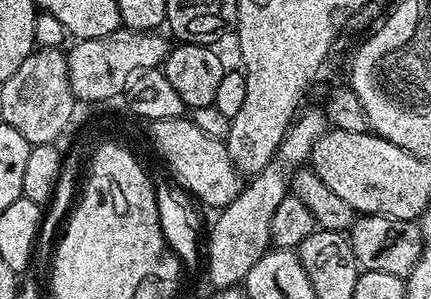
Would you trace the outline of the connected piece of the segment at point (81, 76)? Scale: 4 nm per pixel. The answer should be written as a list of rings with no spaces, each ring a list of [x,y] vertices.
[[[123,26],[120,27],[119,30],[116,32],[113,32],[110,36],[104,36],[101,38],[101,40],[77,40],[75,43],[73,43],[71,46],[72,49],[67,49],[66,55],[68,58],[68,73],[70,74],[70,88],[72,90],[73,96],[76,97],[77,101],[83,102],[85,104],[97,104],[97,105],[103,105],[105,103],[104,100],[112,100],[115,98],[116,95],[123,93],[125,89],[129,87],[130,81],[128,79],[131,78],[132,75],[135,74],[135,72],[143,73],[145,70],[156,70],[163,65],[165,58],[167,58],[168,53],[170,51],[170,44],[167,44],[166,41],[163,40],[162,37],[160,37],[161,33],[159,31],[153,30],[150,32],[135,32],[133,28],[125,28]]]

